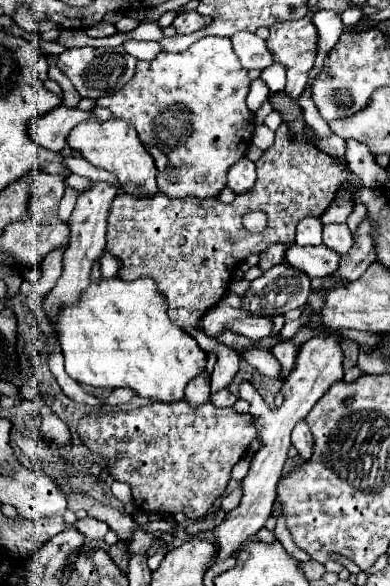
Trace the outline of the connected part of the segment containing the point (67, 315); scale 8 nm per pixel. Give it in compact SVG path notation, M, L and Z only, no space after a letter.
M101 276L99 282L91 280L89 288L81 292L77 302L65 304L57 310L53 328L65 356L65 372L79 384L95 388L131 388L137 396L161 402L181 400L187 382L201 374L207 362L207 354L199 348L195 338L169 320L165 298L157 292L157 284L147 276L137 280L119 280L119 276L109 280Z

